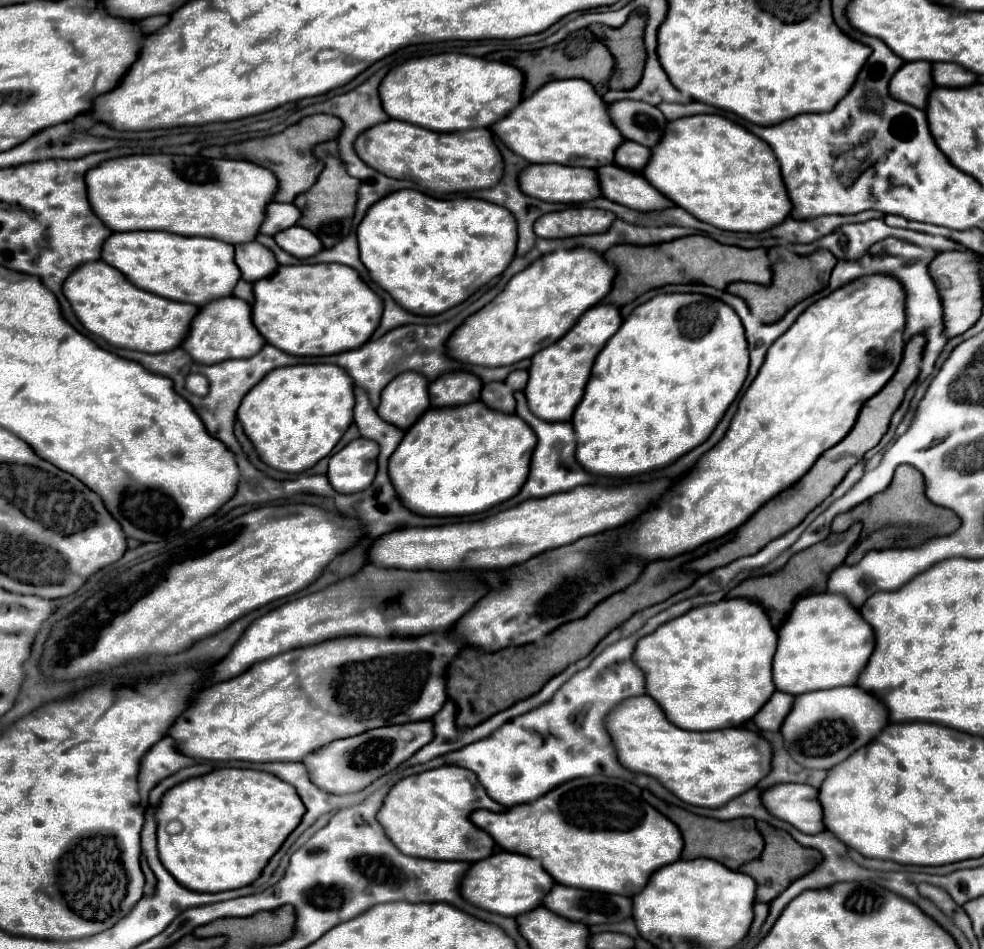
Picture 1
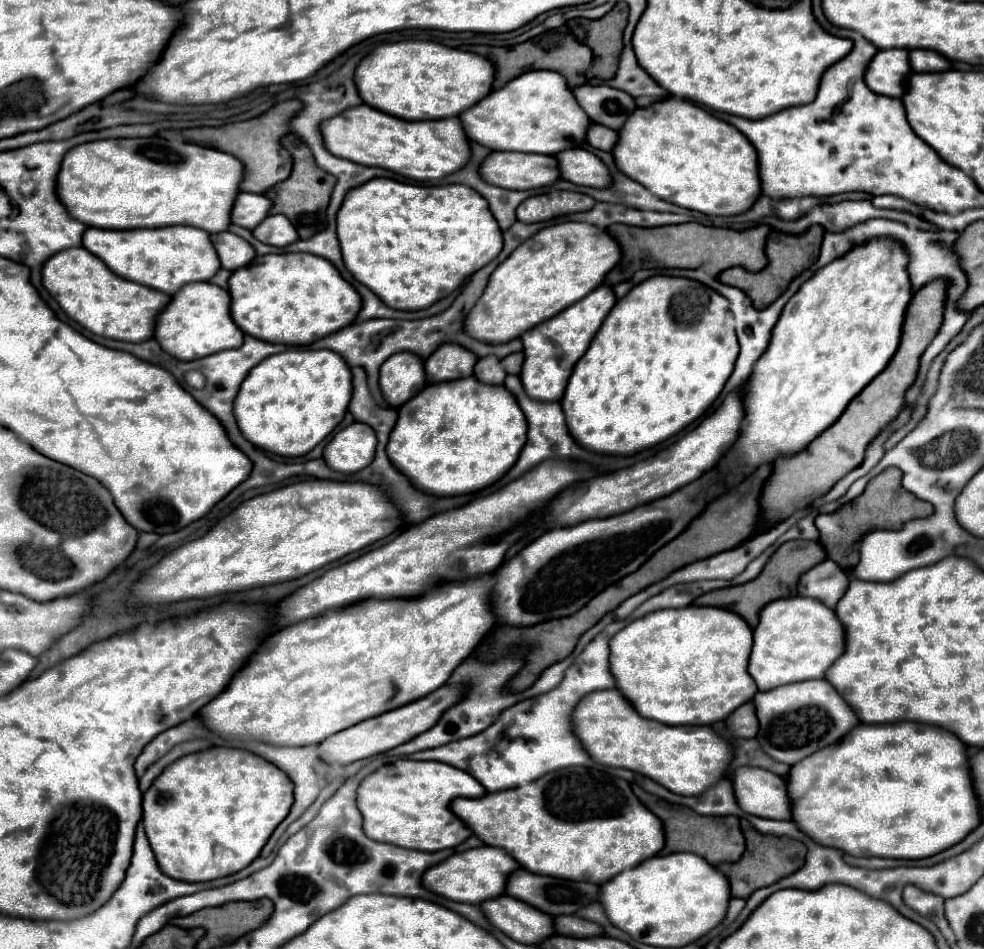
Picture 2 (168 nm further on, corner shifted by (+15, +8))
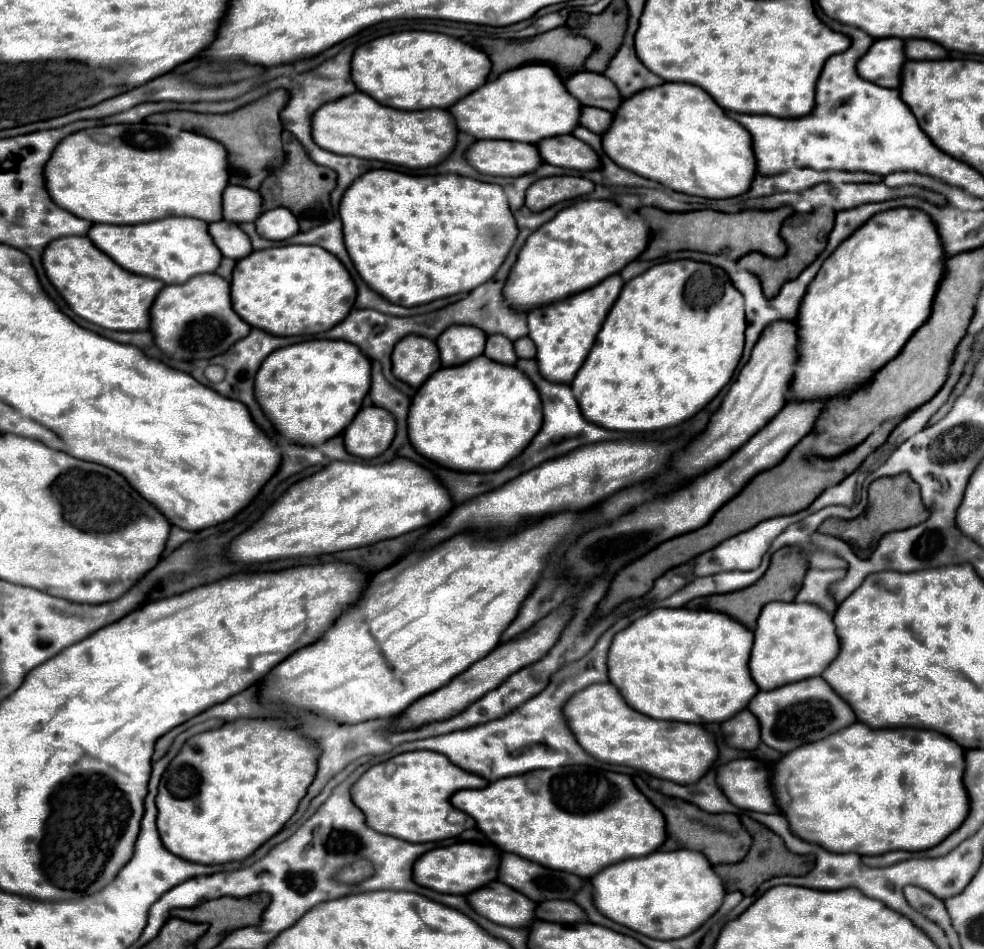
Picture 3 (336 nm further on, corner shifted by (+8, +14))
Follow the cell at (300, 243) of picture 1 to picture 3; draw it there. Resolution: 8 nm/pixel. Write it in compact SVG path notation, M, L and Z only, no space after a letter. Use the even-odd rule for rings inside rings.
M274 208L258 216L256 232L266 240L286 240L298 232L296 218L286 208Z

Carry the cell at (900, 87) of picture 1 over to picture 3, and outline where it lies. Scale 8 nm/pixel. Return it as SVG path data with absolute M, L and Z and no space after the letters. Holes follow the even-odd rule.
M874 40L872 48L868 48L868 52L858 60L856 70L864 80L884 88L898 88L904 62L906 56L902 40Z

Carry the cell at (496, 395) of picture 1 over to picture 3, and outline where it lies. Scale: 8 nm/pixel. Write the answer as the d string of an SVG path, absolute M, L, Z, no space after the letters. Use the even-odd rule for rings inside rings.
M492 334L488 336L488 342L486 342L486 350L484 354L496 362L502 362L502 364L516 364L518 356L514 352L514 346L512 346L512 340L508 340L506 336L502 334Z

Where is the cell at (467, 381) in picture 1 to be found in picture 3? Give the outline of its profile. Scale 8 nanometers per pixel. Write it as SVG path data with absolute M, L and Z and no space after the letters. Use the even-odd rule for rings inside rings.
M452 324L436 338L442 366L464 364L484 352L486 334L476 326Z

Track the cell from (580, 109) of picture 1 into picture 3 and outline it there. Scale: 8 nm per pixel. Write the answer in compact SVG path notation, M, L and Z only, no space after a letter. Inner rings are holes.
M526 64L506 70L496 80L476 88L472 96L464 96L448 112L456 120L456 128L474 138L516 140L536 144L542 138L570 134L580 118L578 100L564 88L556 72L546 64Z

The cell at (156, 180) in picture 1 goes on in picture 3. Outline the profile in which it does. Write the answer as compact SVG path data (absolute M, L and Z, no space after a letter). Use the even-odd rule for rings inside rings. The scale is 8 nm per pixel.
M110 124L68 134L44 168L44 180L52 202L88 222L142 224L166 216L192 216L204 222L222 220L222 192L228 186L224 146L196 132L162 124Z

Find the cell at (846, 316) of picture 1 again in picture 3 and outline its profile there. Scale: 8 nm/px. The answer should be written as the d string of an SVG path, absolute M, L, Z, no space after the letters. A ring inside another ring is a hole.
M896 208L872 216L824 260L808 286L798 314L800 358L788 400L830 398L870 380L928 320L944 272L942 238L924 210Z

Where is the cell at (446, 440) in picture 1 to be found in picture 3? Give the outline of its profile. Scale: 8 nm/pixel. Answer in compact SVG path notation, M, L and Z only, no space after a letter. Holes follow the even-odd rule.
M484 354L460 368L440 368L412 398L408 436L428 460L460 472L494 472L514 460L536 436L542 404L536 386L516 366L496 364Z

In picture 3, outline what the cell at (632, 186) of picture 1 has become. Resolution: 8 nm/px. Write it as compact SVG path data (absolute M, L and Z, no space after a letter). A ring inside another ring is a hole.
M556 136L552 140L540 140L536 148L540 158L554 166L570 170L596 170L600 164L596 152L592 152L588 144L576 140L574 136Z

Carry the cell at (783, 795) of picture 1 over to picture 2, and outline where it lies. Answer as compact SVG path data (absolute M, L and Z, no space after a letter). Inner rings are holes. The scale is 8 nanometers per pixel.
M737 768L731 776L737 804L743 812L771 818L771 820L791 820L791 798L787 792L787 782L763 768Z

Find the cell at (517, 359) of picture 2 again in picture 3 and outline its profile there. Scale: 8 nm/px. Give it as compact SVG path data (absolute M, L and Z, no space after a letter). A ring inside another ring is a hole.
M528 336L518 338L514 342L514 350L516 350L518 358L534 358L536 356L536 346L532 344L532 340L528 340Z

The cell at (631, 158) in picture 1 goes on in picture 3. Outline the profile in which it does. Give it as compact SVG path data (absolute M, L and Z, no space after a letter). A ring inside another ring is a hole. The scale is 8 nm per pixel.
M582 106L582 110L580 110L580 124L596 134L604 134L608 130L610 122L612 122L610 112L604 112L604 110L598 110L592 106Z

